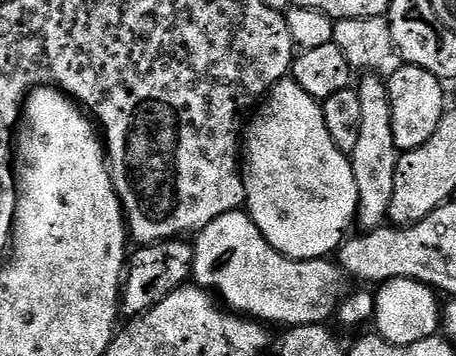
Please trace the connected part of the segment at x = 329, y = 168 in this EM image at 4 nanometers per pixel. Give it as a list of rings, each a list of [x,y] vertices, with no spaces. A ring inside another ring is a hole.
[[[292,77],[280,80],[270,90],[270,94],[261,100],[257,110],[249,116],[244,127],[244,162],[241,164],[241,168],[244,189],[246,190],[245,210],[260,229],[260,233],[264,233],[264,237],[268,241],[268,245],[272,245],[272,249],[276,249],[282,255],[287,255],[289,259],[324,259],[333,256],[333,251],[335,250],[335,254],[343,246],[344,240],[347,238],[346,230],[350,226],[352,228],[355,226],[358,213],[358,190],[356,189],[354,170],[348,156],[338,148],[336,141],[332,141],[332,133],[328,133],[328,125],[324,123],[321,102],[308,93],[304,93],[304,89],[300,89],[300,85]]]

